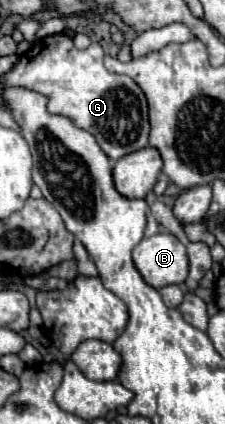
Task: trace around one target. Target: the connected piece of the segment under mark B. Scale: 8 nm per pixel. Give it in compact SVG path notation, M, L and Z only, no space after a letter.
M158 233L142 239L134 247L132 259L142 279L154 289L182 285L188 277L186 247L170 233Z

